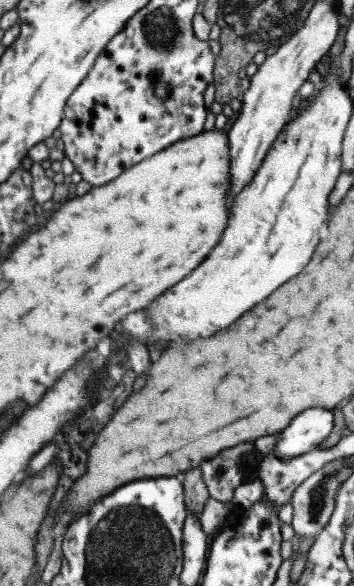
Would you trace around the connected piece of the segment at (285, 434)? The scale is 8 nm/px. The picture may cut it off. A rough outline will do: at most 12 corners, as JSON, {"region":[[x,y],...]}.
{"region":[[309,408],[279,432],[273,455],[316,449],[333,428],[332,412]]}

